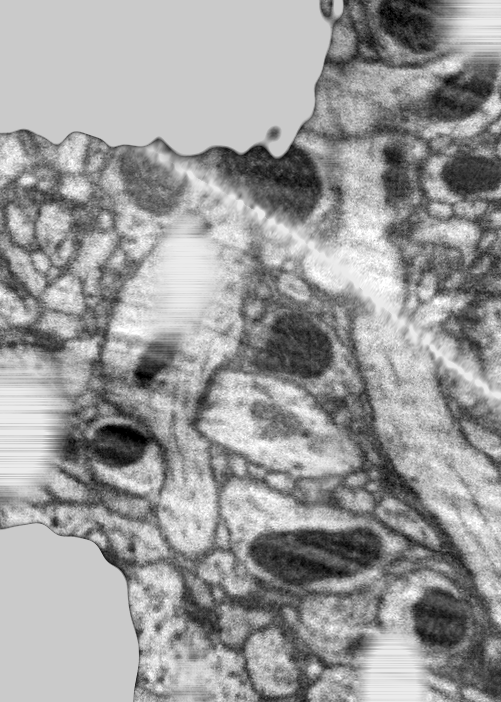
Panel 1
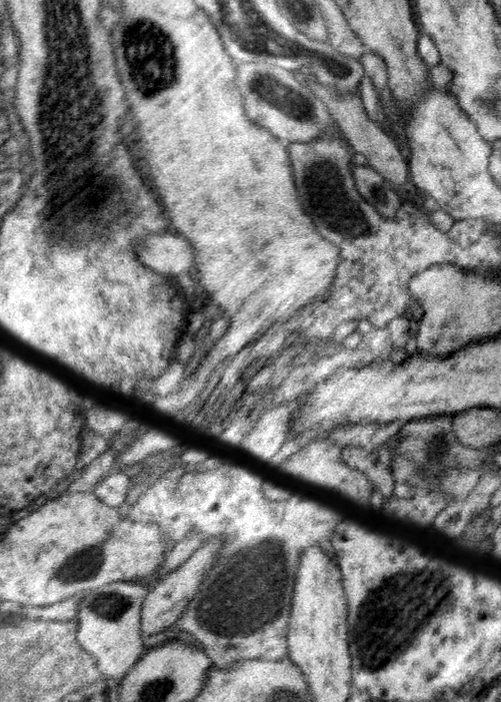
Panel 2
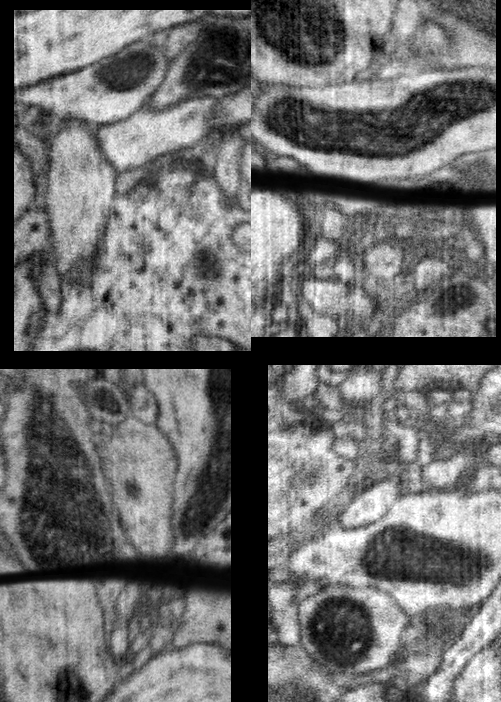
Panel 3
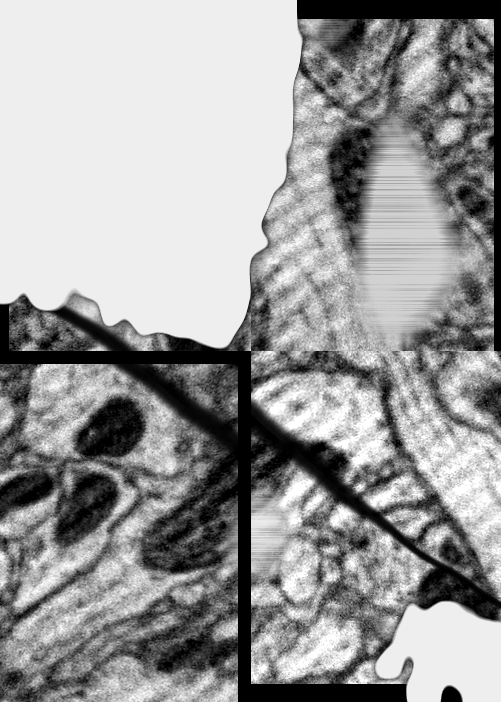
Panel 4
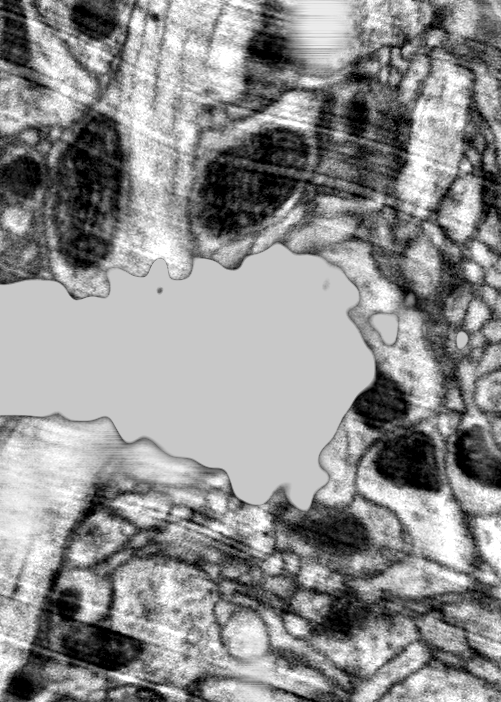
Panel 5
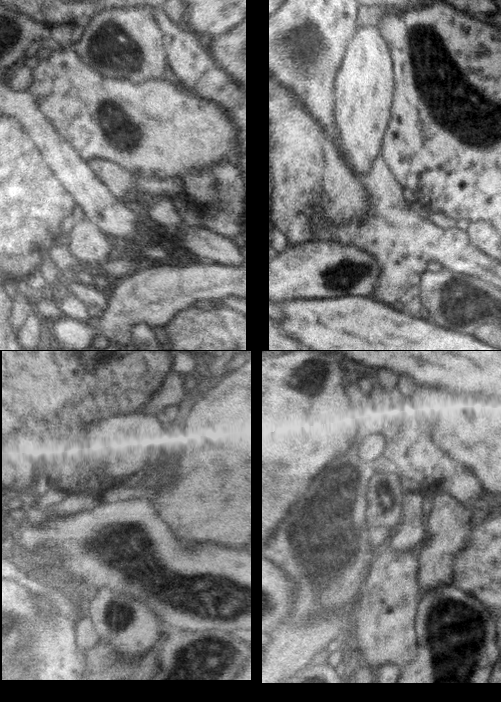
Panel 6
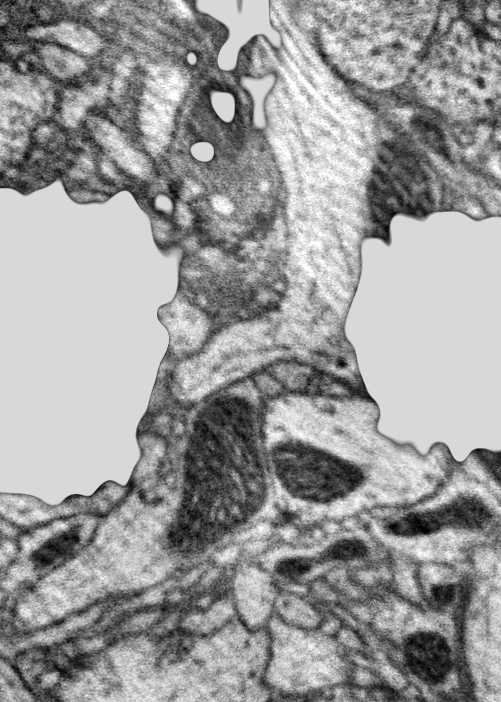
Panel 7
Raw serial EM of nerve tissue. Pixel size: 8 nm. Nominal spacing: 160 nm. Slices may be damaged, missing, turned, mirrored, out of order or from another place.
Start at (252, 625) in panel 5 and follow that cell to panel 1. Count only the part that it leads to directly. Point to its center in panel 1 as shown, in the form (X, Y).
(268, 655)

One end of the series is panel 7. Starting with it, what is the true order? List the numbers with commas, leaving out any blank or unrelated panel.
7, 4, 5, 1, 3, 6, 2

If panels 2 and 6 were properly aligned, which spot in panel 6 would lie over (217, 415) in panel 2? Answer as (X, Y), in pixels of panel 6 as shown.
(228, 332)

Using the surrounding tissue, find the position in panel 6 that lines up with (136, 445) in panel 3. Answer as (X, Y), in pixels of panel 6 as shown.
(379, 648)

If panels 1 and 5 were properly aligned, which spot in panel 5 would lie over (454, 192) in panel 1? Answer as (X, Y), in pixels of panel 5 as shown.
(27, 197)

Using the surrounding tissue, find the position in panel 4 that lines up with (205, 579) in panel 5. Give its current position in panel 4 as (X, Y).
(338, 532)

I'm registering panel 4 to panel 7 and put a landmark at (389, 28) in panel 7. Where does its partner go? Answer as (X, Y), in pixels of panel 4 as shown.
(344, 50)

